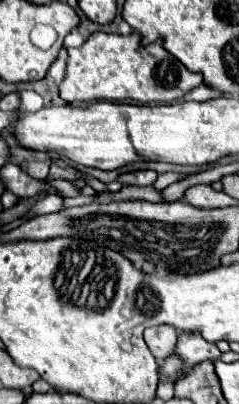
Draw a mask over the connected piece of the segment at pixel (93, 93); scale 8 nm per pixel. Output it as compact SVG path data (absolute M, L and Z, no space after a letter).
M93 32L83 46L69 48L67 76L59 86L65 102L85 100L135 100L135 102L173 102L193 88L203 84L201 74L189 72L173 54L163 48L163 42L143 46L137 32L129 36Z

